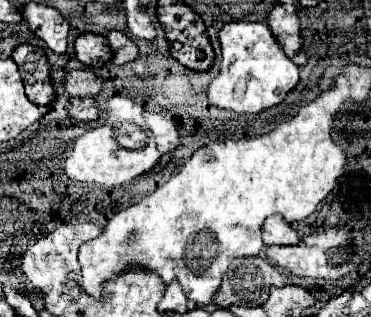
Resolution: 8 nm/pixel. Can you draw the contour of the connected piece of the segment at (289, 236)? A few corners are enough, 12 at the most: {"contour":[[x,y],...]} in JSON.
{"contour":[[280,215],[264,221],[266,245],[296,245],[296,229]]}

